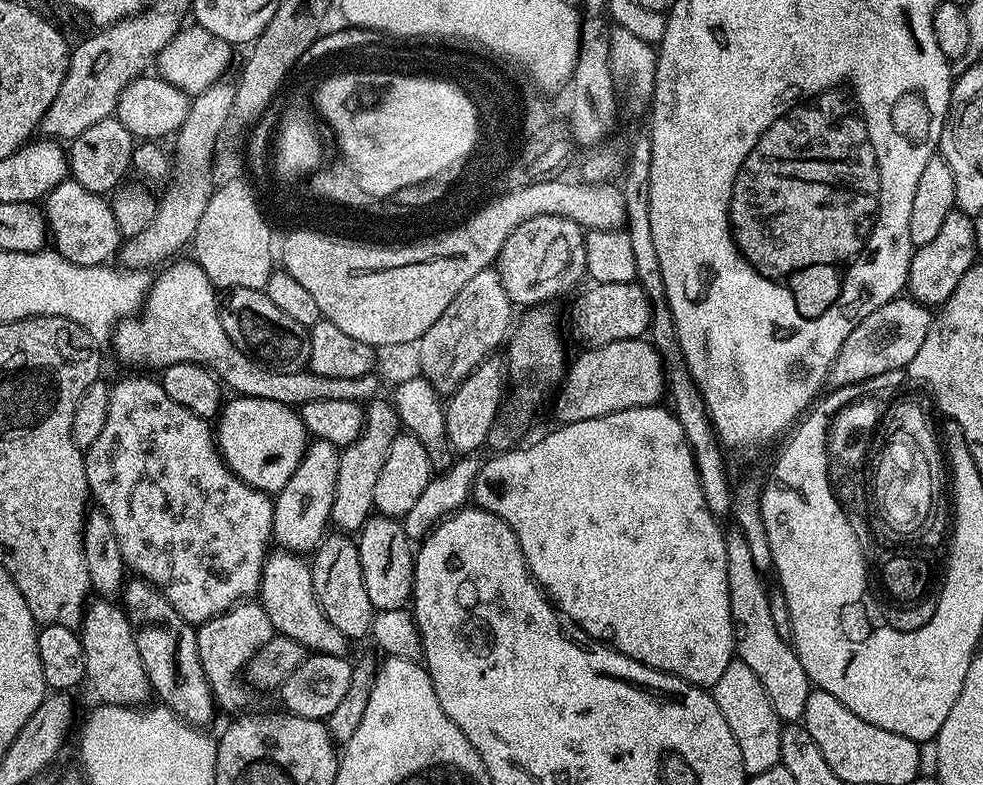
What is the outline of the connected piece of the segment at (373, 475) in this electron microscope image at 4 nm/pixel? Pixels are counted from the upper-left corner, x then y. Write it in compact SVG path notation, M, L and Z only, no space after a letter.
M377 398L365 407L365 423L362 434L352 444L347 444L341 451L338 479L335 486L334 504L331 507L331 523L348 534L357 533L364 527L365 521L373 511L373 490L386 462L393 440L400 434L400 423L397 412L391 403Z

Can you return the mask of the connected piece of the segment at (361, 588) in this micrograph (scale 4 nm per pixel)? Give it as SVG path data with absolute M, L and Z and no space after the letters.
M325 535L310 560L314 594L318 598L322 614L330 618L330 623L342 630L342 634L346 634L349 641L356 642L371 633L374 615L370 594L366 594L366 582L362 578L360 546L351 535L332 535Z

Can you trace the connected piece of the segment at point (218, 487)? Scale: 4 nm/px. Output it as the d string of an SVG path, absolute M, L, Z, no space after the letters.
M132 376L126 380L120 380L111 385L110 410L106 413L106 426L102 428L102 434L84 452L84 465L86 466L86 482L88 490L95 503L110 518L114 526L114 534L118 534L118 546L122 550L122 558L129 569L132 568L141 580L149 580L160 593L182 614L182 618L193 626L205 624L210 618L222 614L235 604L247 601L255 597L260 590L260 579L264 569L264 560L268 557L272 539L272 505L273 497L267 492L258 490L242 478L238 478L228 468L228 463L220 456L220 449L216 447L216 433L209 421L198 418L198 414L192 414L186 410L186 406L178 406L162 390L159 379L146 380L140 376Z

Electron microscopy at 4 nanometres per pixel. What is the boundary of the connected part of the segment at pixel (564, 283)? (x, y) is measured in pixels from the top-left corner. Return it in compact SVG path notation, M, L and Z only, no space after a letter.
M535 216L522 222L512 231L512 238L502 246L494 265L502 278L502 286L506 286L506 294L513 305L544 306L548 300L556 300L563 292L568 292L587 273L587 254L585 229L561 216Z

